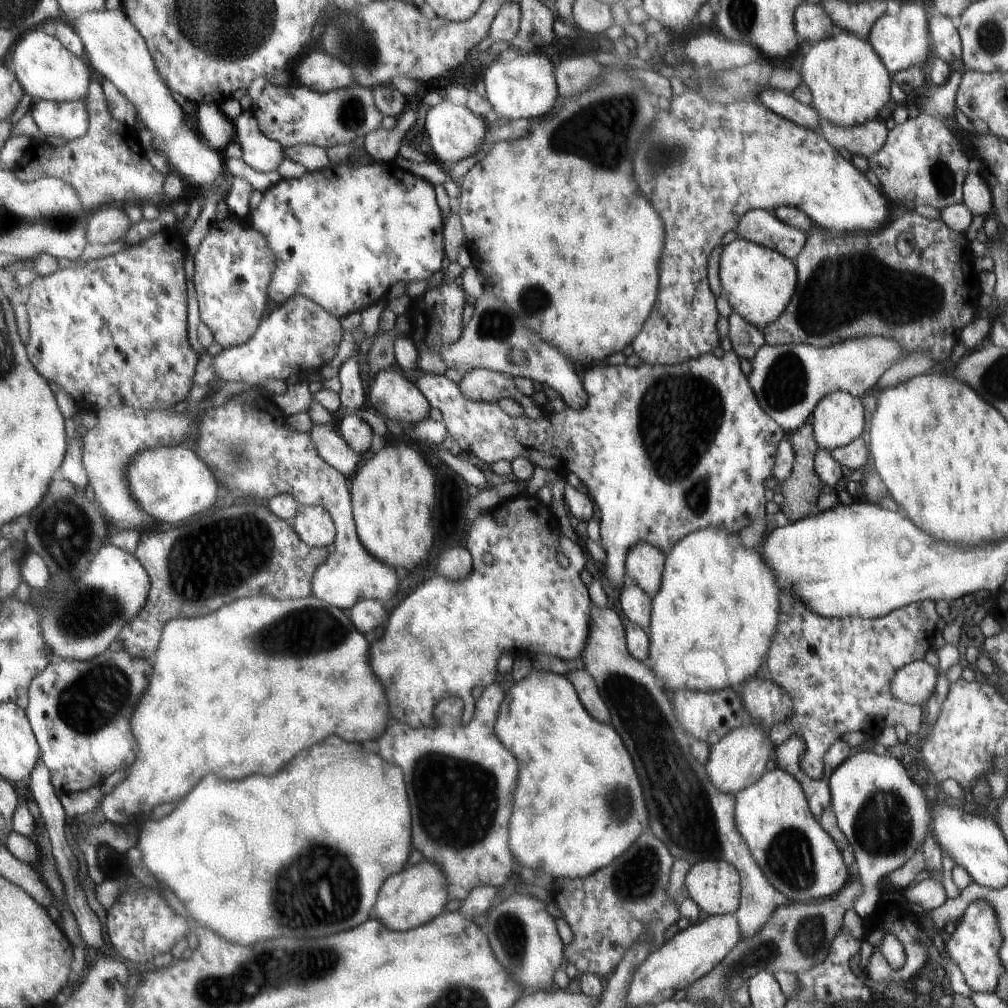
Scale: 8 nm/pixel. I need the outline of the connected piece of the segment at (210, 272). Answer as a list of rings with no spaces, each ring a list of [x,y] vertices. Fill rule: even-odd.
[[[234,214],[224,220],[215,220],[205,240],[196,254],[197,273],[195,286],[199,298],[201,320],[216,334],[216,341],[224,349],[247,344],[257,333],[258,324],[262,324],[262,316],[266,312],[268,288],[273,282],[274,271],[279,267],[277,254],[273,246],[257,229],[249,226],[248,220],[242,220]]]

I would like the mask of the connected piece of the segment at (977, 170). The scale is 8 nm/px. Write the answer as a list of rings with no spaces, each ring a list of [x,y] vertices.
[[[973,162],[969,166],[969,175],[966,176],[964,185],[964,206],[972,215],[991,217],[993,213],[992,194],[988,184],[981,176],[982,169]]]

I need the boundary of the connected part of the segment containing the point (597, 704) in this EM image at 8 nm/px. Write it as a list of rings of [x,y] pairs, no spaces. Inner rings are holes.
[[[574,670],[565,675],[573,684],[573,688],[577,689],[577,693],[581,694],[582,705],[590,708],[590,712],[594,712],[594,716],[598,716],[598,720],[602,720],[604,724],[610,724],[610,714],[608,708],[600,696],[597,682],[592,680],[592,676],[586,670]]]

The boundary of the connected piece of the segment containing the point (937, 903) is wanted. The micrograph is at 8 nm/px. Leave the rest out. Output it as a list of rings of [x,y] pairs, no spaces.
[[[927,879],[908,886],[903,895],[908,903],[920,906],[926,913],[944,907],[949,902],[940,880]]]

